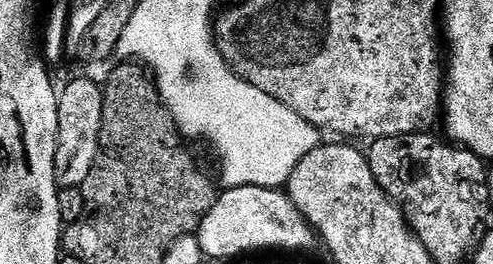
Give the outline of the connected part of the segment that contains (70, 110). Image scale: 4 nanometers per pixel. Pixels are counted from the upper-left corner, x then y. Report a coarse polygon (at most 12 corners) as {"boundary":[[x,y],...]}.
{"boundary":[[103,87],[58,97],[55,181],[82,188],[101,158]]}

